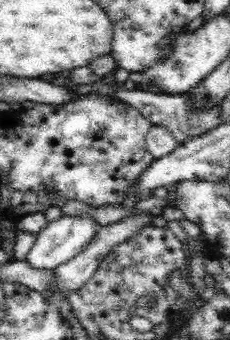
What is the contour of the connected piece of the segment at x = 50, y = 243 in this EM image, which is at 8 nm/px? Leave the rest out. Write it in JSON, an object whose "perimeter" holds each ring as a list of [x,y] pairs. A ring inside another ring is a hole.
{"perimeter":[[[62,213],[37,232],[37,239],[25,260],[35,268],[56,269],[79,254],[100,226],[96,219],[86,214]]]}

